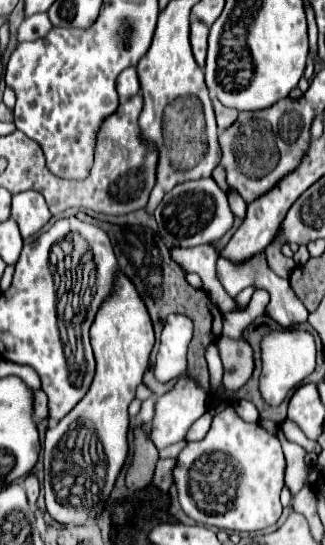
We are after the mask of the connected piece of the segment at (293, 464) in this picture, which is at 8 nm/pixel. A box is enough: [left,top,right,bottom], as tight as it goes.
[277,429,306,495]

